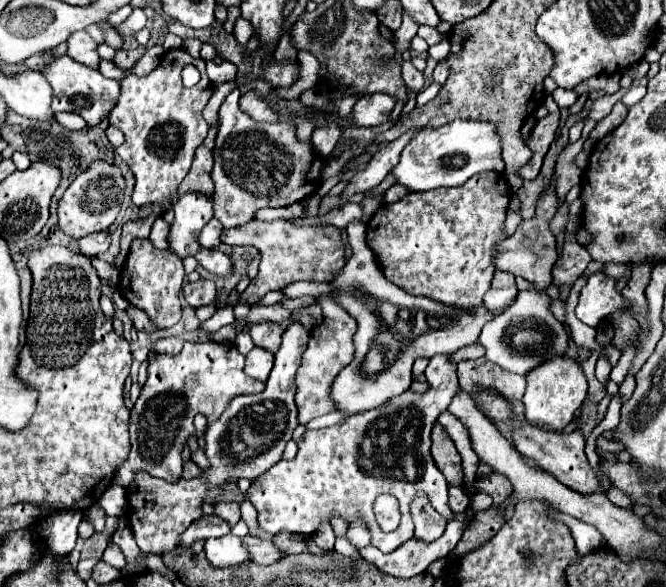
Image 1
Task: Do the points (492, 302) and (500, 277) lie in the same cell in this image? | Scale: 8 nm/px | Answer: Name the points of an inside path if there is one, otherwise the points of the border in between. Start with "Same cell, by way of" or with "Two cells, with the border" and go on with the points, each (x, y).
Two cells, with the border (492, 287), (496, 289), (510, 287), (514, 288)

